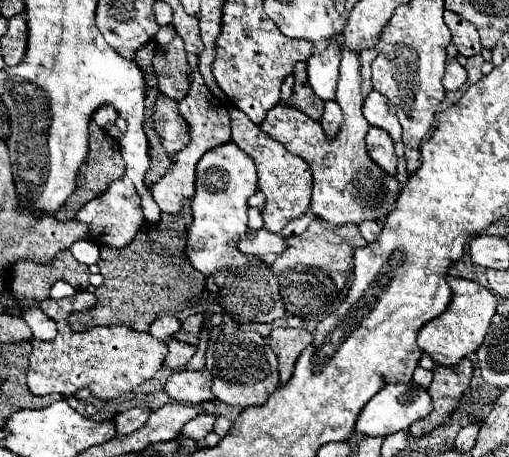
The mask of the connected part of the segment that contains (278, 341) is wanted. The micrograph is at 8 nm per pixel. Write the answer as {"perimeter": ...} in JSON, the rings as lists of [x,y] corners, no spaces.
{"perimeter":[[[279,327],[279,329],[273,329],[269,337],[271,337],[271,349],[275,351],[275,355],[279,359],[279,377],[281,377],[281,385],[283,385],[289,381],[299,353],[309,343],[313,343],[313,335],[307,329]]]}

